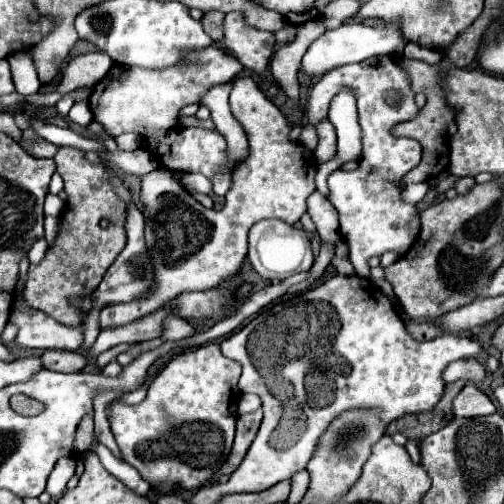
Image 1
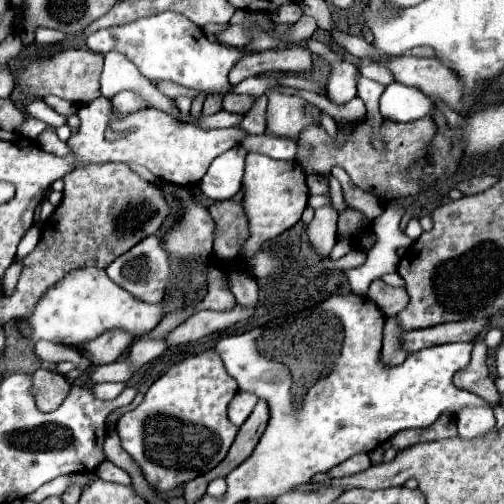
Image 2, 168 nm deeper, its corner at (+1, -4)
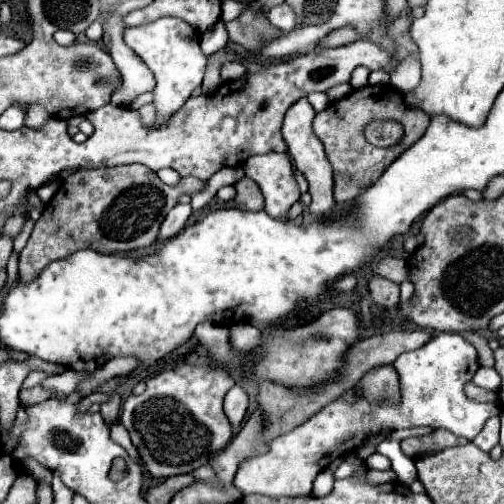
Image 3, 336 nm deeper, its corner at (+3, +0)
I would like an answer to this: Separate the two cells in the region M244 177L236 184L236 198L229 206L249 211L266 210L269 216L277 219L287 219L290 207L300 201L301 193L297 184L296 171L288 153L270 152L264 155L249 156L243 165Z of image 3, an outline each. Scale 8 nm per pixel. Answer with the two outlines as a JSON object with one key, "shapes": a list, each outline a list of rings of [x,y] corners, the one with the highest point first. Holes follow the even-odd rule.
{"shapes":[[[[275,152],[249,156],[243,170],[260,187],[268,215],[287,219],[290,207],[301,197],[291,156]]],[[[244,175],[236,184],[233,185],[236,189],[236,198],[229,206],[249,211],[263,210],[265,201],[262,191],[254,179]]]]}

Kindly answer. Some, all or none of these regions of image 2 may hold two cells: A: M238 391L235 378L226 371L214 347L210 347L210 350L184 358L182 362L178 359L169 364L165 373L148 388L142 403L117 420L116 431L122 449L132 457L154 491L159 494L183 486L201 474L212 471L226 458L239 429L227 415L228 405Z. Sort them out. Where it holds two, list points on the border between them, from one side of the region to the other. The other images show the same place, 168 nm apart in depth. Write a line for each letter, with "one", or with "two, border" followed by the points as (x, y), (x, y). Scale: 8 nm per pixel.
A: one

